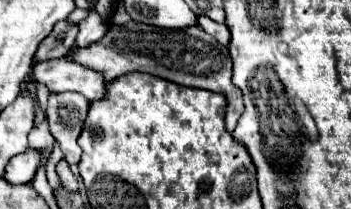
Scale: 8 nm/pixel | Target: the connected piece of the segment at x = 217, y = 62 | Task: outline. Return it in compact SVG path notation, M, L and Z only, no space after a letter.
M130 21L122 27L110 25L110 29L104 33L102 39L94 41L88 47L78 47L76 51L70 51L68 59L78 61L80 65L86 65L94 71L100 71L106 83L114 81L120 75L140 71L140 73L150 73L150 75L174 81L178 85L224 93L228 99L226 127L230 133L234 131L240 115L244 113L242 93L232 83L232 61L230 61L228 49L218 45L218 41L214 41L214 37L210 37L200 27L164 31L164 29L154 29L146 23L136 23L136 21Z

